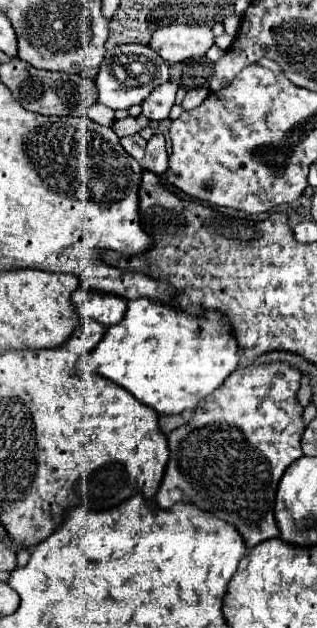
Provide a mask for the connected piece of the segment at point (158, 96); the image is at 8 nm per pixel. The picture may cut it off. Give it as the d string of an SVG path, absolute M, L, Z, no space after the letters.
M166 82L160 84L158 88L154 88L154 92L142 102L142 114L148 120L166 120L170 114L170 108L174 106L174 98L178 92L178 84L174 82Z

